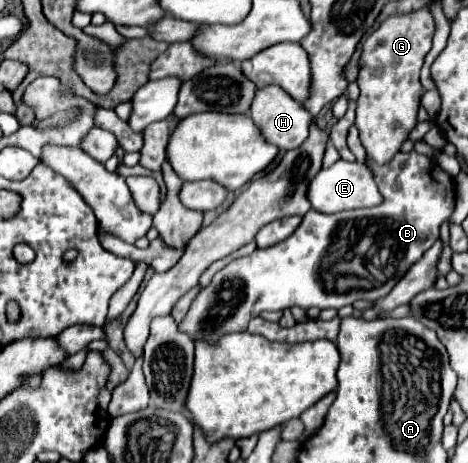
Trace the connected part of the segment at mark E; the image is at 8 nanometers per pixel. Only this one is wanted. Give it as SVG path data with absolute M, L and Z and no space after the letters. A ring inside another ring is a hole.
M339 159L327 169L321 169L309 183L309 193L307 199L311 203L311 209L319 213L339 213L347 209L357 209L357 207L373 207L381 203L381 193L377 189L377 183L373 181L373 175L369 173L367 165L361 163L349 163Z

